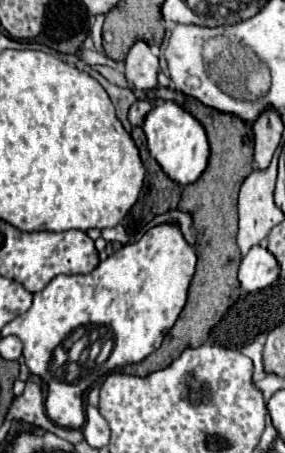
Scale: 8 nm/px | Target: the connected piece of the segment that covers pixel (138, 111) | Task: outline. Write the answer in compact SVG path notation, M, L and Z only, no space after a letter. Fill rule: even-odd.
M137 100L137 102L131 106L131 110L129 110L129 122L131 122L131 126L141 126L149 110L151 110L151 104L149 104L149 102Z

